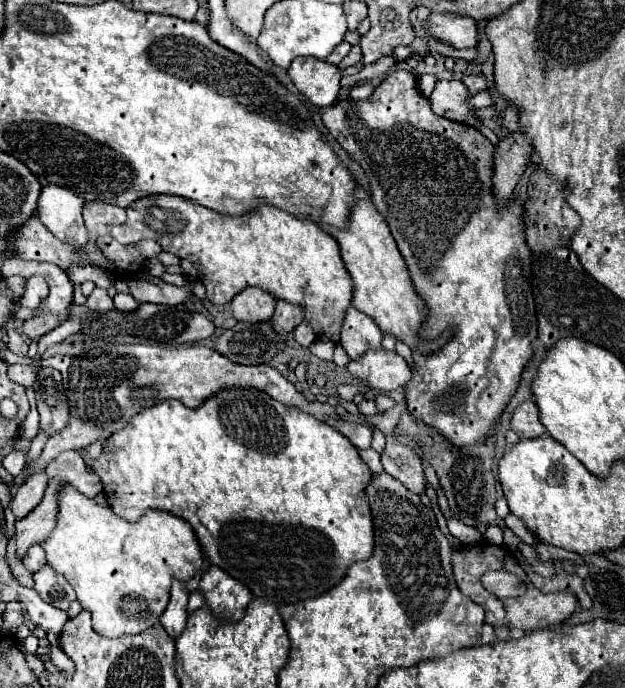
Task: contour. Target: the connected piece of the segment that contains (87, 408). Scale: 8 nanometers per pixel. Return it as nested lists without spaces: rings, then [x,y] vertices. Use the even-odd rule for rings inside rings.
[[[109,344],[99,356],[53,356],[45,360],[45,366],[53,366],[63,374],[63,390],[69,402],[69,424],[67,428],[63,428],[61,432],[57,432],[55,436],[51,436],[41,452],[41,456],[23,470],[23,478],[27,480],[29,476],[43,472],[47,468],[47,464],[51,460],[55,460],[61,452],[65,450],[81,450],[87,448],[89,444],[93,444],[95,440],[105,440],[109,434],[113,434],[115,430],[121,430],[131,416],[135,416],[137,412],[141,412],[147,406],[153,406],[161,400],[181,400],[187,408],[195,408],[199,406],[205,398],[209,398],[211,394],[215,394],[219,388],[229,388],[229,386],[251,386],[257,390],[267,392],[269,396],[275,396],[275,400],[281,400],[287,406],[297,406],[299,410],[323,420],[323,416],[327,414],[335,414],[335,410],[329,404],[321,404],[321,402],[307,402],[303,398],[301,392],[297,392],[297,388],[281,376],[281,372],[277,372],[271,366],[241,366],[231,362],[227,356],[221,356],[217,350],[207,348],[207,346],[179,346],[179,348],[163,348],[163,346],[149,346],[149,344]]]

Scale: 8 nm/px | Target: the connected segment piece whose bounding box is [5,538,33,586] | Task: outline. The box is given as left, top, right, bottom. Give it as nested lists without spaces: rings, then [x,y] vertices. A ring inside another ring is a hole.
[[[15,538],[9,540],[7,544],[7,554],[5,554],[5,560],[11,568],[11,574],[23,584],[23,586],[33,586],[33,574],[23,566],[23,562],[15,556]]]

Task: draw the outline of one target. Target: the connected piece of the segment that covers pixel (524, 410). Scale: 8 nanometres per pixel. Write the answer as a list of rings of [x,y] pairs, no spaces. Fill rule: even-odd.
[[[525,400],[521,402],[511,418],[511,430],[519,436],[519,438],[537,438],[543,436],[547,430],[545,426],[539,422],[537,416],[537,406],[533,400]]]

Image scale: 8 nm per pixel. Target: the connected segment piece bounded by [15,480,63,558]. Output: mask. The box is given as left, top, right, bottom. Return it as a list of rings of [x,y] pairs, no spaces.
[[[49,480],[49,486],[45,490],[45,496],[41,504],[25,516],[23,520],[17,520],[17,554],[23,558],[31,546],[37,542],[43,542],[47,534],[55,528],[55,516],[57,516],[57,490],[63,484],[63,480]]]

